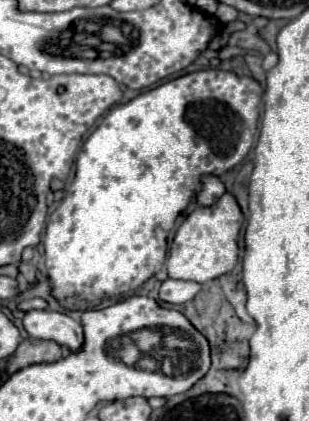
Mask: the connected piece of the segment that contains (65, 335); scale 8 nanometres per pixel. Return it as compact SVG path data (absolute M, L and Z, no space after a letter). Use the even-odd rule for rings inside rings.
M30 311L22 319L24 329L34 339L56 341L60 347L68 347L72 353L80 351L84 345L84 329L78 321L66 313L54 311Z

